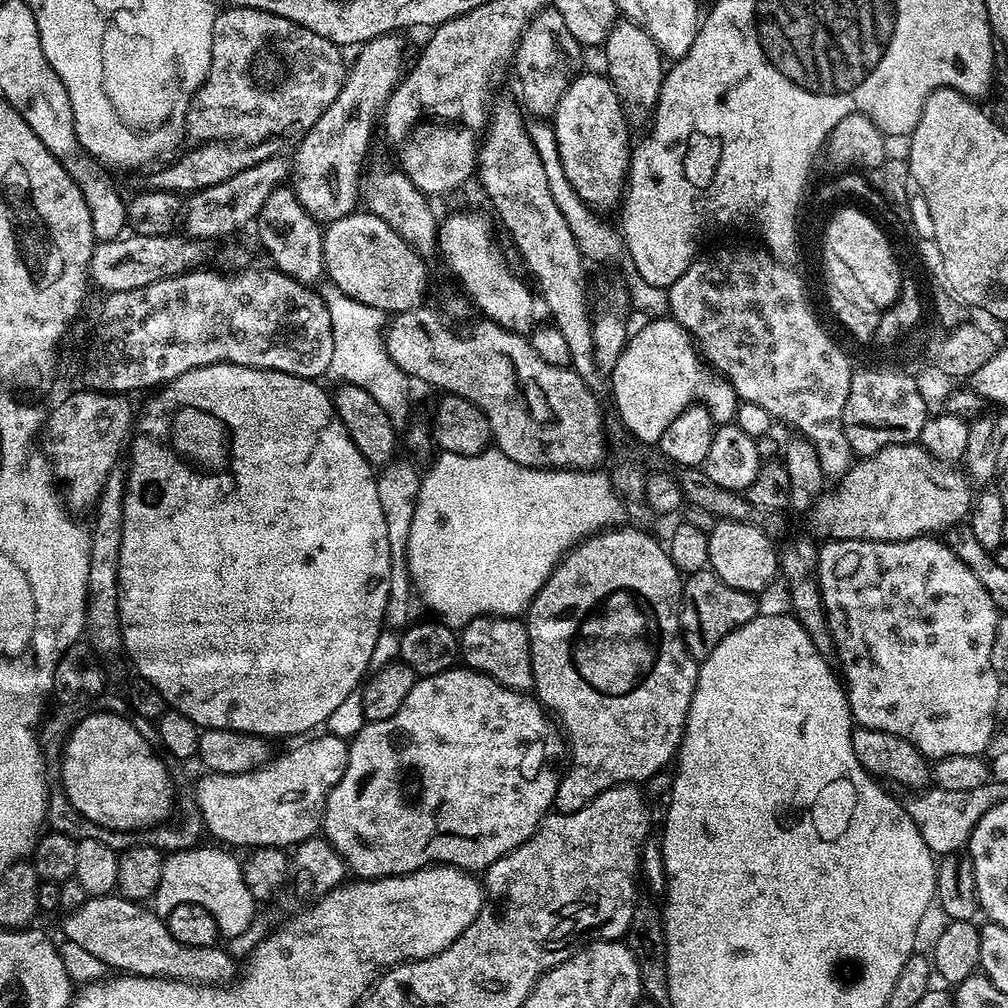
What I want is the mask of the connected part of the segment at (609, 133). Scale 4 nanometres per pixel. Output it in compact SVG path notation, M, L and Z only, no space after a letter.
M585 71L583 74L578 74L571 82L566 90L566 94L562 94L562 98L558 102L554 115L551 117L550 123L554 134L556 135L556 149L560 155L562 162L562 170L566 174L566 178L570 182L572 189L578 194L578 198L583 200L585 204L591 206L593 209L604 208L607 204L615 205L621 199L622 189L625 187L628 179L628 162L630 159L630 143L628 144L628 131L630 125L626 117L624 117L624 110L620 103L620 95L614 90L614 86L608 80L607 75L600 74L595 76L594 73Z

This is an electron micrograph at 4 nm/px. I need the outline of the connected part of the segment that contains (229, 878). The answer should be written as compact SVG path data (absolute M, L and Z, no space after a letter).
M223 847L189 848L187 852L171 853L164 861L164 872L160 875L158 897L164 906L173 904L201 904L220 921L221 937L236 940L252 924L256 916L258 901L246 886L241 861L231 856Z

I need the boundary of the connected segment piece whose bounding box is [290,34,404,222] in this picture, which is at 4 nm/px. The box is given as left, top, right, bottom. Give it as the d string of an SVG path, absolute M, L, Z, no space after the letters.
M389 34L380 37L375 37L373 40L366 41L364 44L359 45L356 61L351 61L350 67L347 69L344 77L344 85L342 90L338 94L338 98L334 98L334 102L330 102L330 106L326 110L326 114L322 114L322 118L318 118L318 122L314 122L314 126L305 134L305 136L299 137L298 143L300 144L296 148L296 153L291 153L290 156L290 187L292 191L296 193L297 201L304 207L305 211L309 213L319 222L331 222L342 218L343 216L349 216L351 212L357 211L358 204L356 199L361 199L362 196L362 174L360 178L360 171L364 168L364 159L368 156L368 143L372 140L372 127L377 127L378 117L381 115L382 109L384 108L387 101L390 99L391 94L395 91L398 85L401 83L400 80L400 59L404 56L404 44L399 40L400 36L396 34Z

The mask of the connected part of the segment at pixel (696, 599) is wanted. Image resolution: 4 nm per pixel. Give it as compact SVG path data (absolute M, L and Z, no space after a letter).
M711 570L693 572L683 581L682 600L685 605L688 603L688 608L679 609L680 622L687 643L688 640L692 643L691 651L700 658L707 656L719 640L726 638L726 634L738 630L758 615L757 597L753 593L726 586Z

